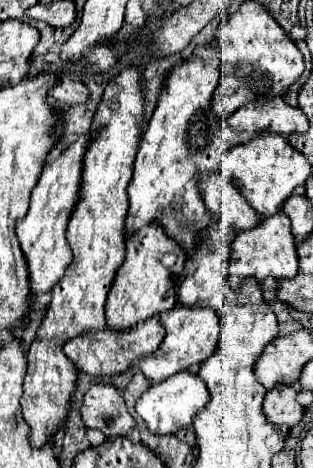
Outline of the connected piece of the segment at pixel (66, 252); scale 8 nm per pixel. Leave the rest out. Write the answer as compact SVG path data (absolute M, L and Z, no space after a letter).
M82 135L74 145L62 151L62 155L44 167L30 199L28 213L16 221L16 235L20 241L20 247L24 251L28 273L30 273L30 295L36 297L38 293L46 293L62 279L66 267L72 263L72 251L66 243L66 223L70 219L70 213L74 209L74 203L78 201L78 189L80 189L80 175L82 175L82 157L86 151L90 135Z

